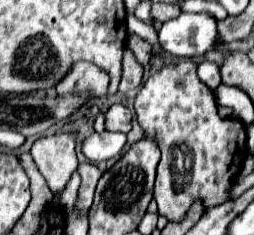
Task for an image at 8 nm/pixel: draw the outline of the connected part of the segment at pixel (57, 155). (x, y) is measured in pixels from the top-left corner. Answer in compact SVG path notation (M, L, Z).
M65 133L43 137L33 145L31 155L37 169L41 171L49 189L55 195L51 209L61 209L57 195L67 187L67 181L71 179L79 165L75 157L75 137Z

